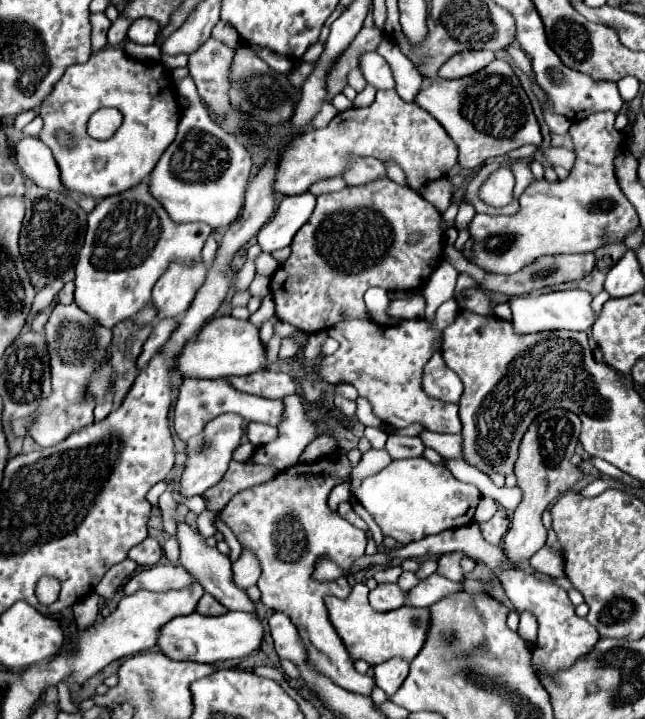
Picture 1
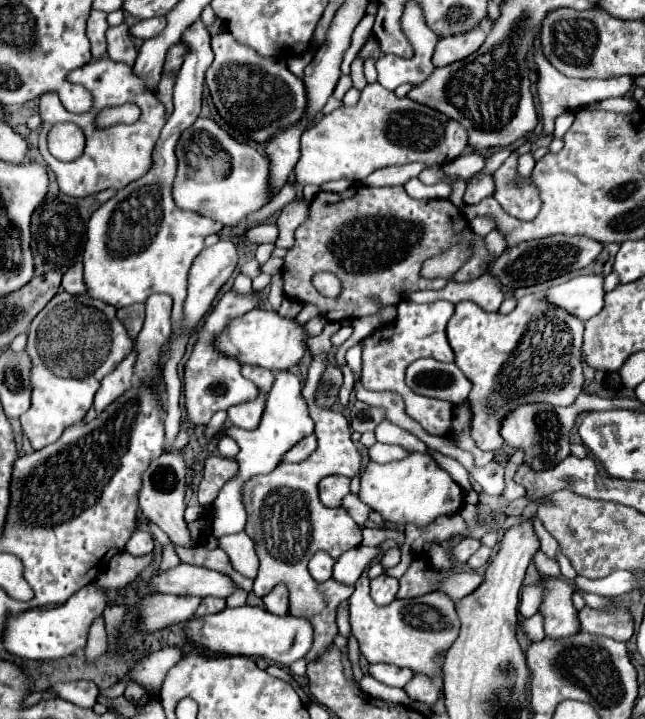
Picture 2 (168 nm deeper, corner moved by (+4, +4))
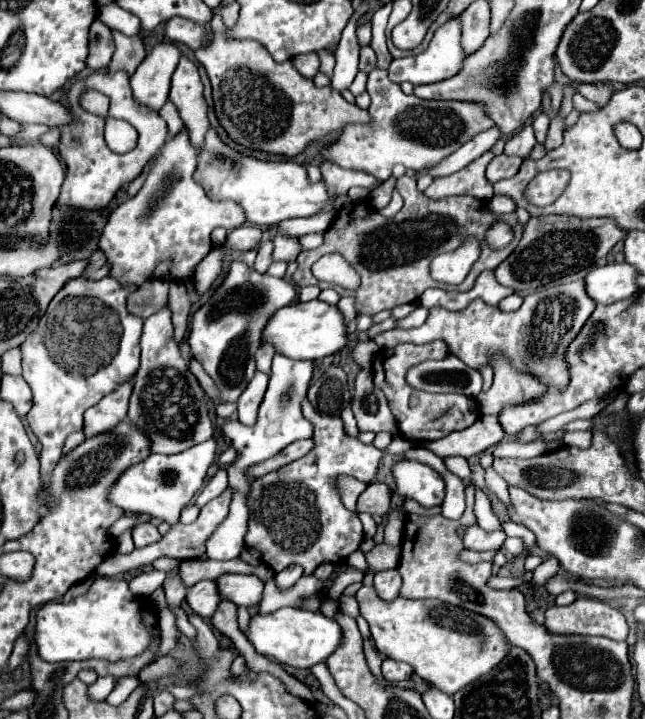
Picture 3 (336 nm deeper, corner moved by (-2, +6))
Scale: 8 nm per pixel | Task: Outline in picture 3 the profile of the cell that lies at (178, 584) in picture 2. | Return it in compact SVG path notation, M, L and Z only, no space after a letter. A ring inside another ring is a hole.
M222 574L216 578L218 592L222 598L232 600L238 606L256 606L260 604L264 584L256 576L244 574Z

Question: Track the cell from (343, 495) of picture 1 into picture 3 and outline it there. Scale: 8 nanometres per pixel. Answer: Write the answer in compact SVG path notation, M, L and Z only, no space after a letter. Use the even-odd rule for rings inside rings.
M340 476L340 478L336 478L336 488L338 488L338 492L340 492L340 496L342 496L342 502L344 502L344 506L346 506L348 510L356 510L356 500L358 500L358 496L364 492L366 486L368 486L366 482L354 480L354 478L350 478L350 476Z

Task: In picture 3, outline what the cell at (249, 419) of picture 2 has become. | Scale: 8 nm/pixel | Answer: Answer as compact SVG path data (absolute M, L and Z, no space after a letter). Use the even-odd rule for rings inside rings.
M256 372L252 382L248 384L248 388L238 398L238 420L242 424L252 426L256 422L258 408L260 408L260 402L264 398L266 386L268 386L268 376L262 374L262 372Z

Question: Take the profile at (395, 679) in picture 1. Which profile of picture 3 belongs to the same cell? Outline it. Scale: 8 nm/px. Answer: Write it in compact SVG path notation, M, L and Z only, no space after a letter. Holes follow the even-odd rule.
M386 658L382 662L382 674L386 680L408 680L414 674L414 668L410 668L410 664Z

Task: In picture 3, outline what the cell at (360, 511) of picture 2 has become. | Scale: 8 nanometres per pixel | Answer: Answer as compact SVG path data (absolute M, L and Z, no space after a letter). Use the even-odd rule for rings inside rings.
M372 482L368 488L360 494L358 498L358 512L368 512L368 514L380 514L386 516L390 512L390 490L386 484Z

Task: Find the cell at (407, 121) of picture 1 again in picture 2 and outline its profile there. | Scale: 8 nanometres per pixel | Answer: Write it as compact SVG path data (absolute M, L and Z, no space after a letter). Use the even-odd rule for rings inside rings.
M378 82L362 90L356 106L340 106L302 134L300 160L296 164L296 182L324 184L346 178L364 180L378 168L424 162L426 166L446 164L458 158L468 146L468 130L446 114L418 104L410 98L396 98Z

